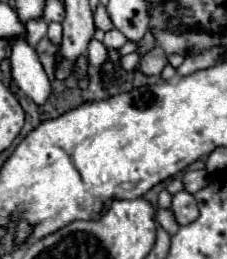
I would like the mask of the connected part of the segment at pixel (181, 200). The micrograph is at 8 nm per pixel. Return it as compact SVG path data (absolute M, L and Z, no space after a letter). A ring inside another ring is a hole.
M178 192L172 196L172 214L178 224L190 224L198 218L198 208L194 204L194 196L188 192Z

